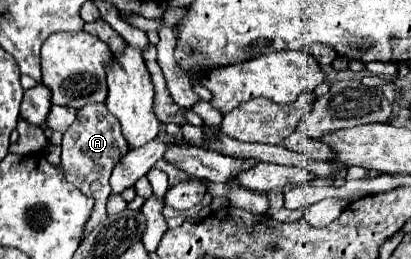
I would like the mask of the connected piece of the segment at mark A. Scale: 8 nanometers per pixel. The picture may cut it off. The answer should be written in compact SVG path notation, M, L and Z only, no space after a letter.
M88 104L78 110L76 120L64 132L60 146L62 146L62 168L66 180L74 184L82 194L92 196L96 200L94 212L84 230L84 234L90 234L90 230L98 226L100 220L106 218L106 200L110 196L108 178L112 174L112 166L116 166L116 162L128 152L128 142L124 142L124 136L120 132L120 122L116 122L116 118L108 114L106 104Z

